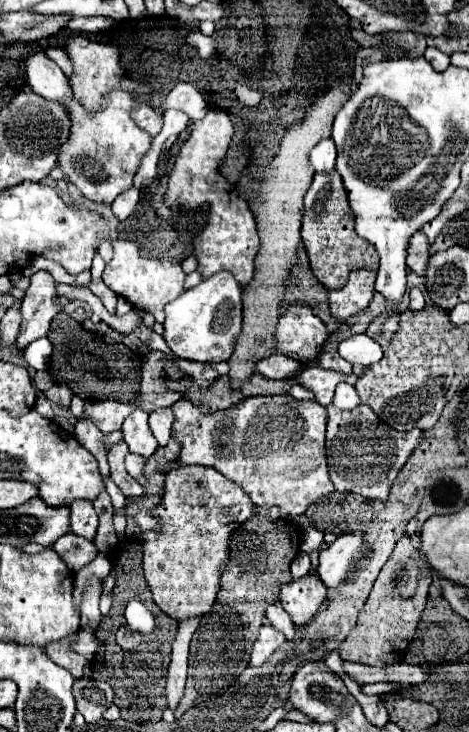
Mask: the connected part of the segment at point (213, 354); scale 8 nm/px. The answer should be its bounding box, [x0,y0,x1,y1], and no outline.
[164,272,242,362]

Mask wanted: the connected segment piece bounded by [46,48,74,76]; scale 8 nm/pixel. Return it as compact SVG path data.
M50 48L50 50L46 50L46 56L52 58L52 60L54 60L62 70L64 70L66 76L72 76L74 66L70 64L70 58L68 58L68 54L66 54L64 50L54 50L54 48Z

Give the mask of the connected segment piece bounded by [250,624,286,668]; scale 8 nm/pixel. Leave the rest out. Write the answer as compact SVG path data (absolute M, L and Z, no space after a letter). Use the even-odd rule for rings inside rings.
M262 626L260 632L258 632L258 638L254 642L254 648L252 648L252 656L250 656L250 666L256 668L256 666L262 666L270 656L272 652L278 650L278 646L282 646L286 642L286 638L272 626Z

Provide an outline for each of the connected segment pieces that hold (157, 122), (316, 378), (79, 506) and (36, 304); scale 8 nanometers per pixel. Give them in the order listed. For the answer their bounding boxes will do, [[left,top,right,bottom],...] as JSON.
[[132,100,162,136],[298,366,356,406],[70,500,98,540],[16,272,60,348]]

